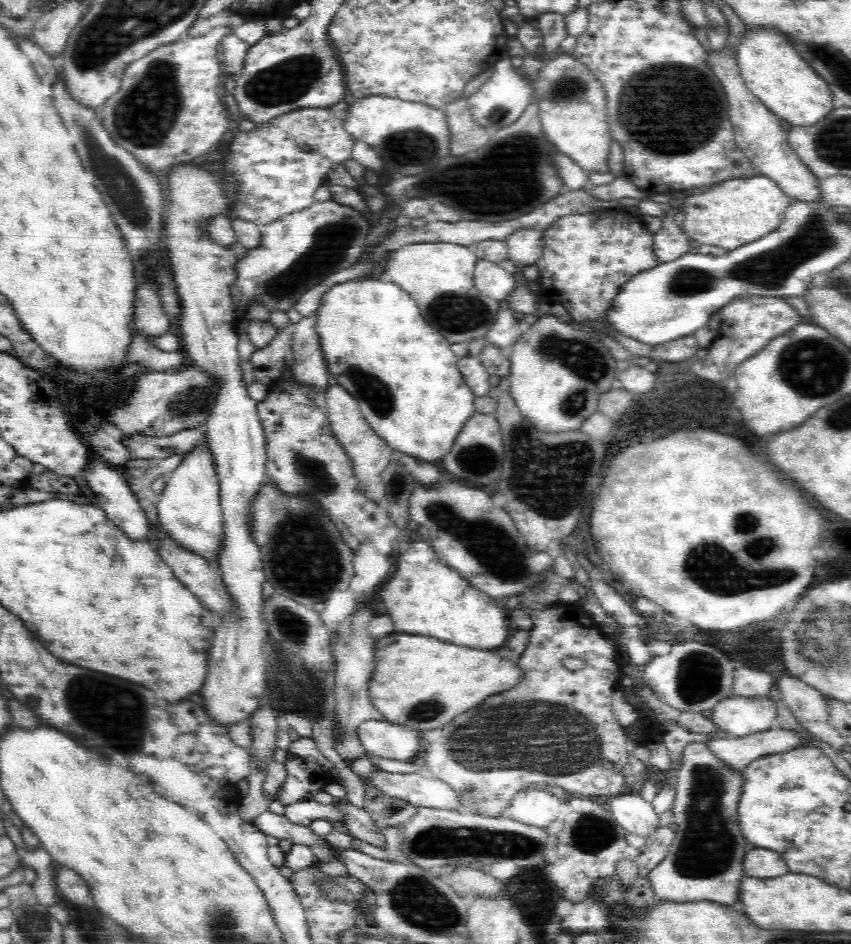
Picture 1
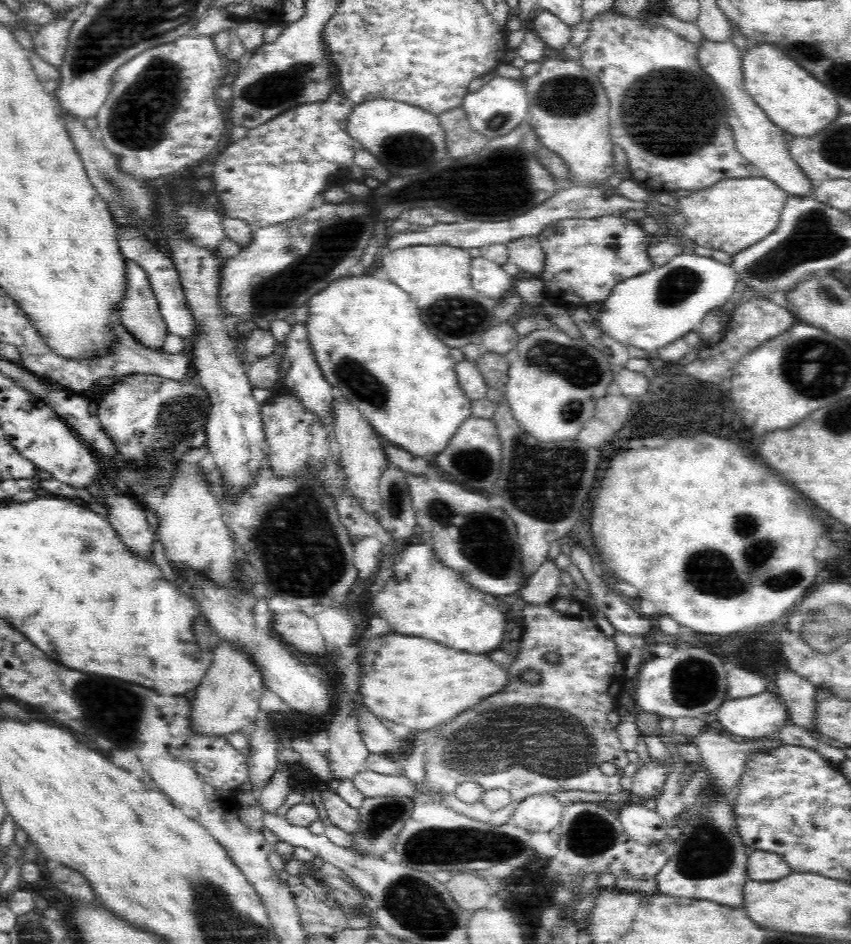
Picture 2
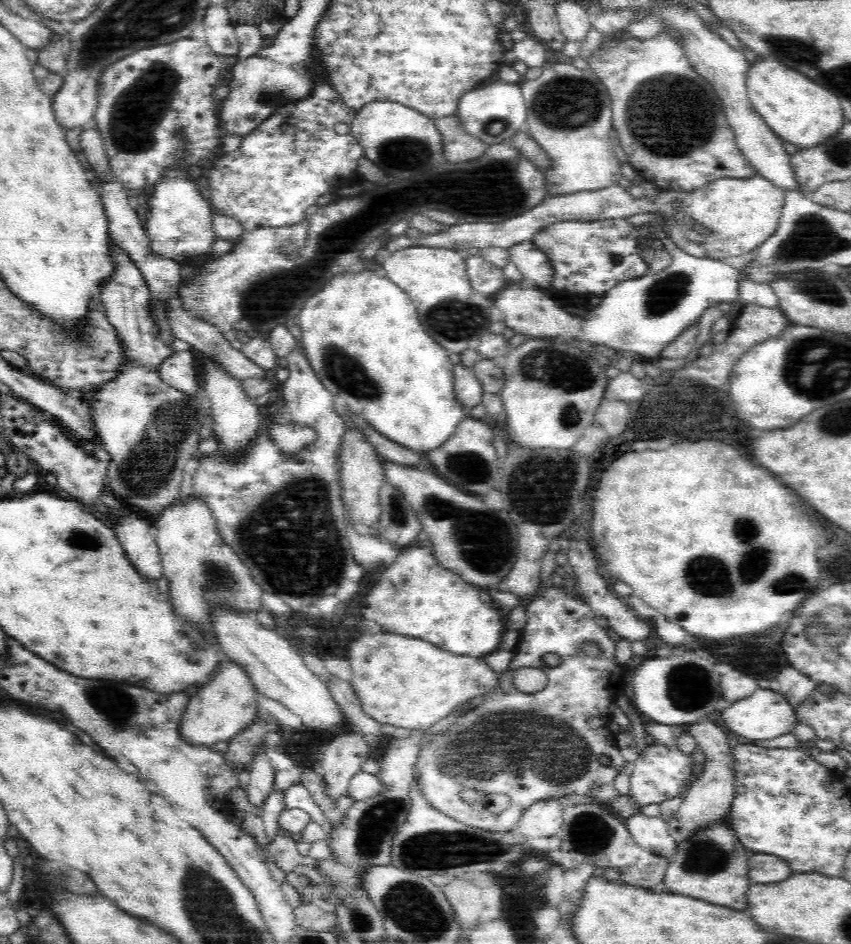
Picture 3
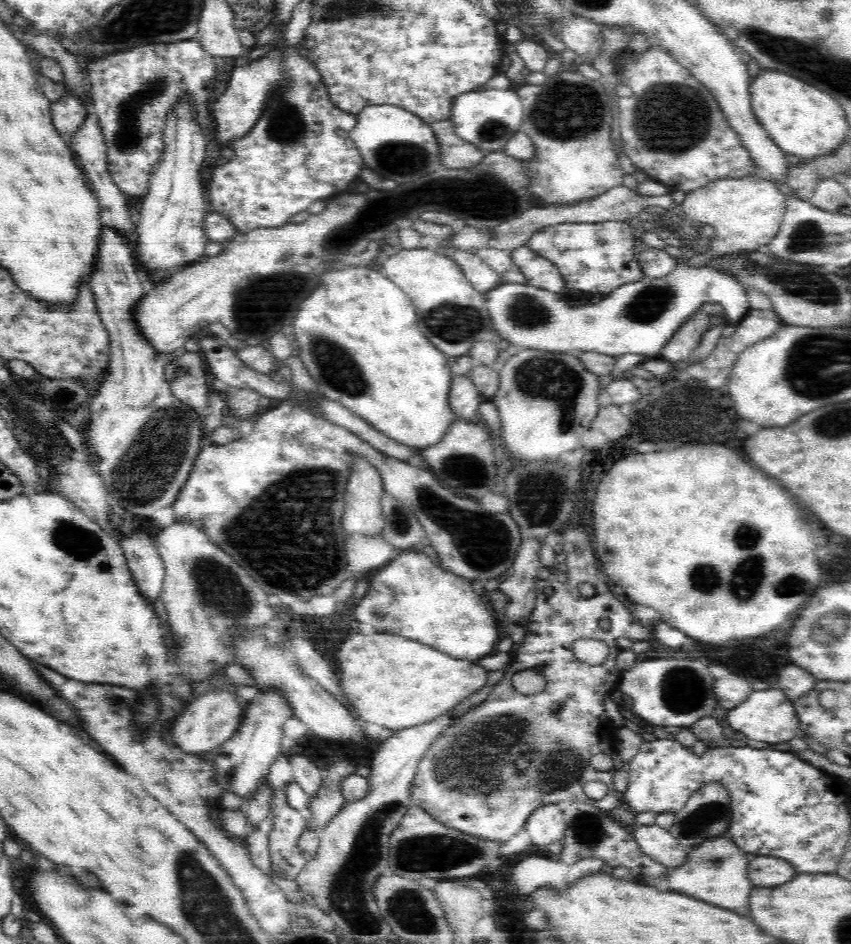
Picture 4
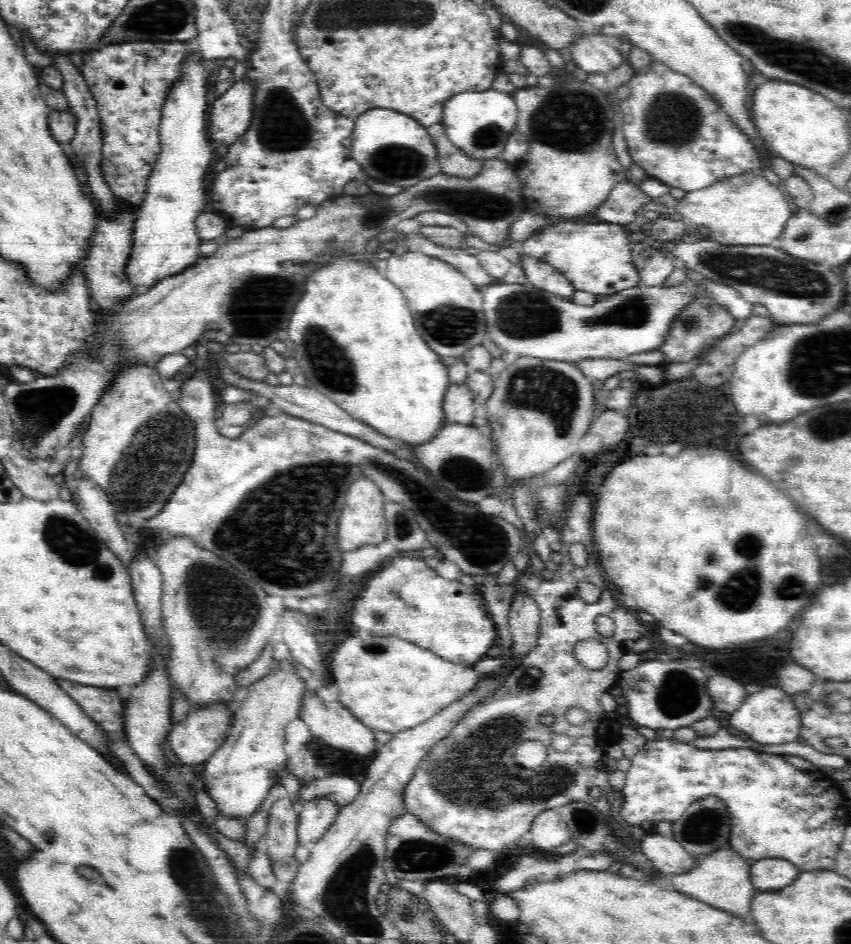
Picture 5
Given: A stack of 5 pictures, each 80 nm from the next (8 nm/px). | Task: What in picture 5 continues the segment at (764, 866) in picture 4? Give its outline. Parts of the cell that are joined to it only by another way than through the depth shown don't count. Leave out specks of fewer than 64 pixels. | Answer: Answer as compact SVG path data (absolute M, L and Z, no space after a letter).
M766 858L751 862L751 882L759 891L779 889L792 884L801 874L789 860Z

